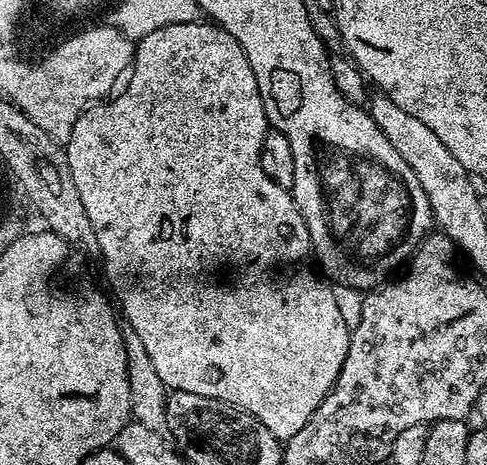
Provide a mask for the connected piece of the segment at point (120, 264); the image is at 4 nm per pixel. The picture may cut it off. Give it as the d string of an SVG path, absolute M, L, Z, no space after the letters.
M198 19L191 23L159 27L159 31L151 31L151 35L140 38L135 45L128 81L125 93L118 92L104 103L90 105L77 120L68 141L63 145L71 179L75 179L79 199L83 199L83 208L87 210L87 219L91 219L91 231L95 231L96 252L101 253L105 260L105 277L113 288L112 296L115 301L117 296L116 304L119 309L121 304L120 312L123 317L125 312L124 320L133 328L135 335L143 339L143 347L147 347L147 355L159 379L163 379L166 390L187 391L191 395L225 401L259 419L259 423L263 423L271 435L284 443L301 430L301 426L307 423L319 403L323 403L331 391L347 355L351 329L339 315L333 285L322 279L311 264L313 244L307 223L293 202L292 192L279 187L279 183L271 180L261 166L263 139L271 126L265 117L255 71L251 71L251 63L243 47L239 47L237 40L226 29Z

